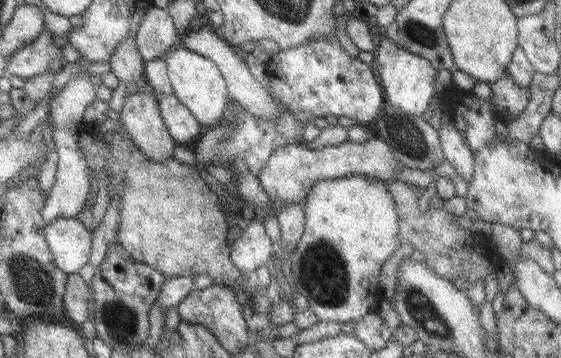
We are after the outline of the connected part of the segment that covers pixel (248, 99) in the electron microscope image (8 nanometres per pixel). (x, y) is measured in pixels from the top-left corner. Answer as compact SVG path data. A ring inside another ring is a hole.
M203 28L197 31L189 29L188 33L186 33L180 41L183 44L183 48L187 51L195 52L197 55L212 61L216 65L216 68L219 70L219 75L222 76L225 81L227 97L244 112L254 115L256 119L268 119L268 121L274 121L274 119L280 115L281 111L277 109L277 105L273 103L273 99L269 93L252 77L235 48L226 44L223 40L218 39L211 28Z

